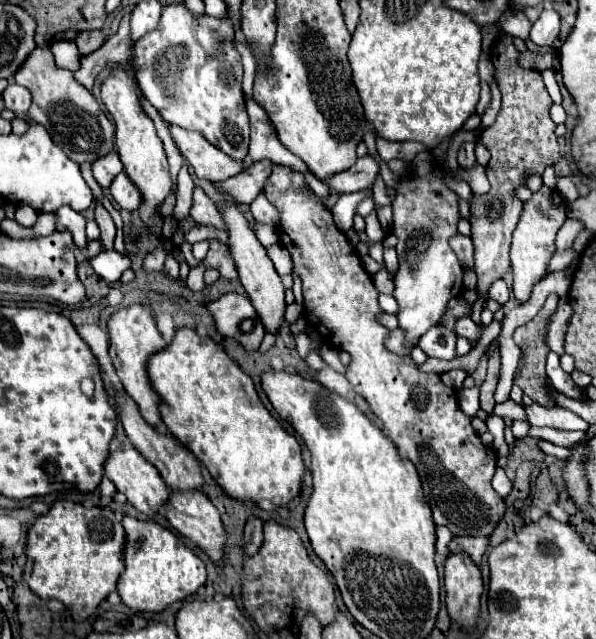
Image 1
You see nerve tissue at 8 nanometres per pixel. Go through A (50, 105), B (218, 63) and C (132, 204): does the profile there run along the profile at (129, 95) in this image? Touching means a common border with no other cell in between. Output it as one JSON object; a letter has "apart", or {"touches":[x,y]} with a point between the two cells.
{"A":{"touches":[114,134]},"B":{"touches":[135,81]},"C":{"touches":[135,186]}}

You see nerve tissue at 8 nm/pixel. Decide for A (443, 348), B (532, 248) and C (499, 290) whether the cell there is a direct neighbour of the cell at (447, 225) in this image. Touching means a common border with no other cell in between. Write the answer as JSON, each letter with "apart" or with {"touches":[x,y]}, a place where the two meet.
{"A":{"touches":[426,332]},"B":"apart","C":"apart"}

